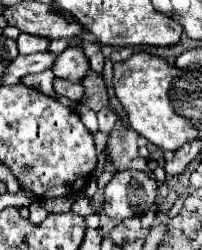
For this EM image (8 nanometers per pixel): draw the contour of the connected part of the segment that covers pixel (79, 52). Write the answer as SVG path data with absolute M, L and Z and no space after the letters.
M82 47L64 49L64 53L60 57L56 57L54 67L52 67L56 77L68 79L72 83L82 81L84 75L88 73L88 69L90 69L90 65L88 65L88 59L86 59Z

